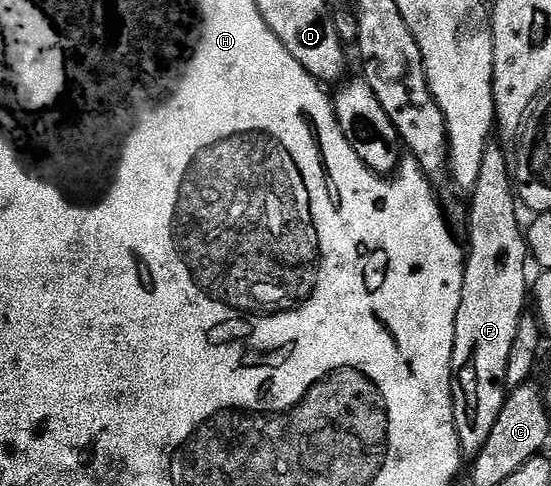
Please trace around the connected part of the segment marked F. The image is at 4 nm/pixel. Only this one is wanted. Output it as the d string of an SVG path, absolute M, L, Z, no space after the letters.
M490 144L485 147L483 164L479 168L478 182L472 188L471 197L473 203L467 206L467 227L469 226L469 246L467 242L467 257L465 260L465 275L463 276L463 296L459 304L459 312L455 316L455 344L453 345L453 359L451 360L451 372L453 373L453 423L459 436L462 455L466 459L476 458L477 453L487 444L487 436L491 436L491 428L495 428L495 420L499 420L499 412L503 412L503 404L507 397L507 387L505 377L507 376L507 362L510 359L511 346L515 341L516 329L519 328L519 322L523 314L526 313L527 295L531 290L531 282L527 277L525 279L525 258L530 257L529 247L527 245L526 235L523 233L523 222L517 219L518 203L515 201L515 182L511 177L511 162L505 159L505 154L496 144Z

